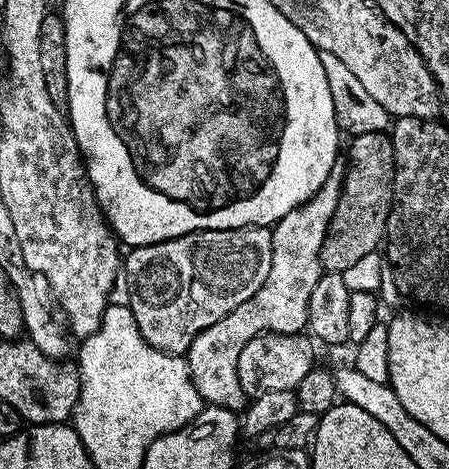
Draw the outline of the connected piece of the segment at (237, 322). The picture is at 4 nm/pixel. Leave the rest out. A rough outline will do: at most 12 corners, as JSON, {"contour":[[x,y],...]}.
{"contour":[[335,166],[271,227],[265,285],[185,358],[204,404],[242,412],[245,345],[298,335],[343,192]]}

